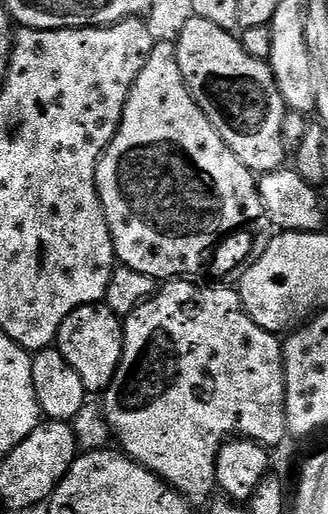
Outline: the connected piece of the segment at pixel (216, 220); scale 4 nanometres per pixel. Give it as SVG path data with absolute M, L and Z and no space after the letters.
M171 39L164 40L161 44L160 41L153 43L150 58L146 62L146 66L142 68L142 74L138 74L128 95L128 100L124 104L124 113L118 130L96 167L96 189L102 202L102 210L106 214L106 222L110 226L117 261L123 267L137 271L138 274L148 275L157 282L167 282L177 278L196 278L199 277L199 272L204 271L213 272L216 275L213 277L216 278L230 275L232 259L235 258L236 251L244 244L244 231L254 227L259 220L265 219L257 173L251 172L236 157L234 150L230 150L230 146L226 146L226 142L222 142L222 134L218 134L218 130L214 130L210 118L206 118L206 114L200 109L198 102L194 102L194 98L182 78L182 70L178 66L176 57L176 46Z

